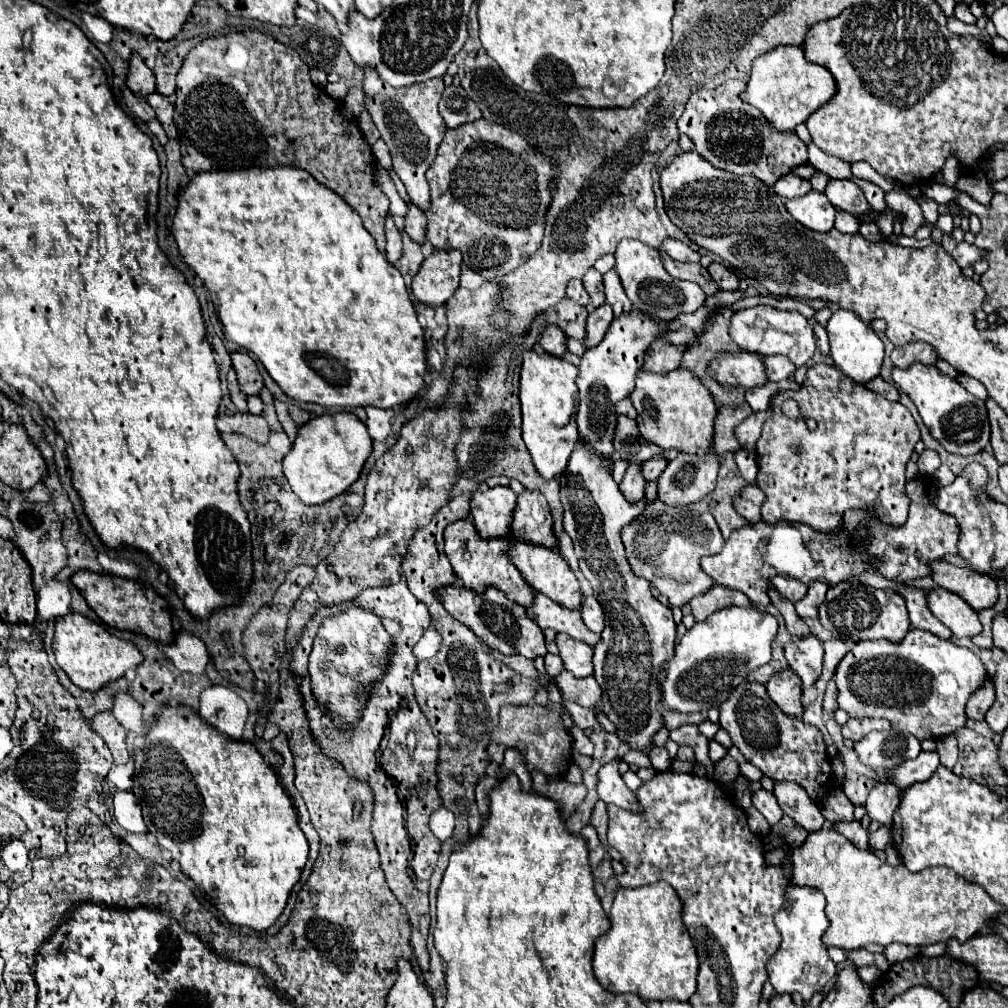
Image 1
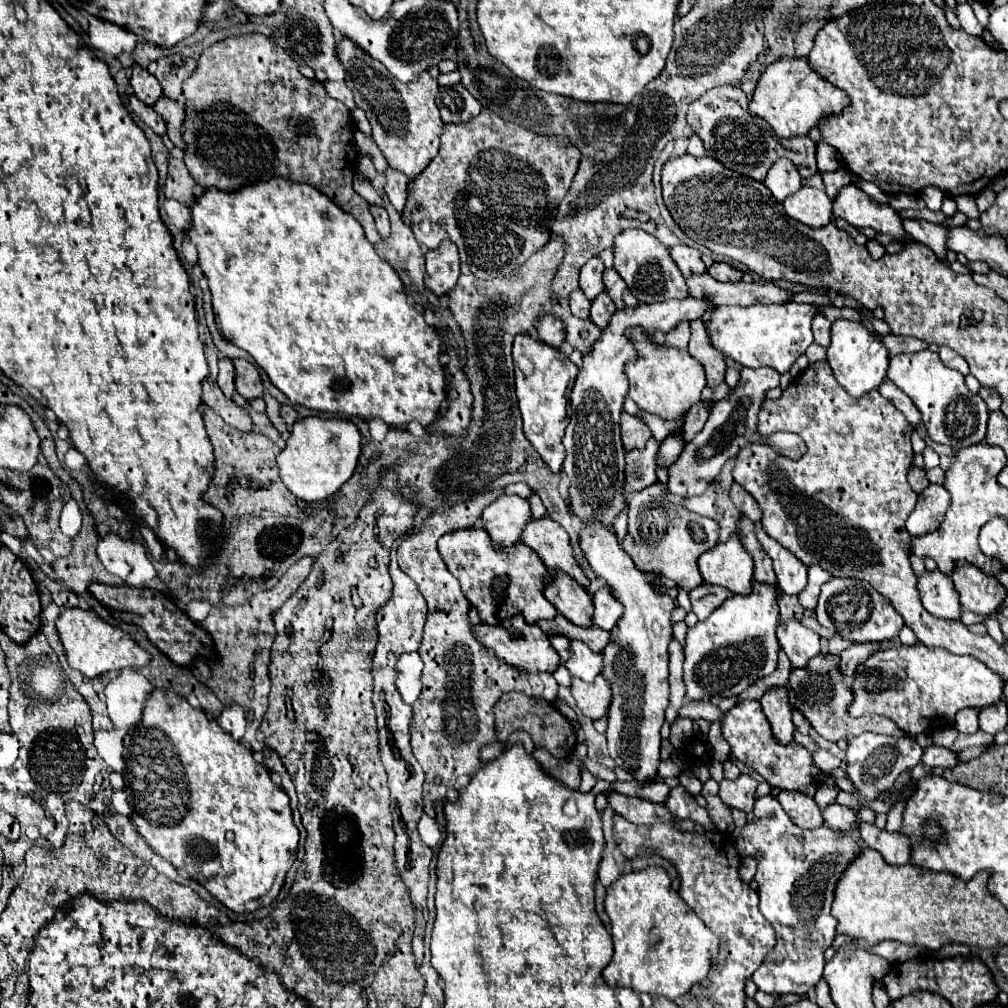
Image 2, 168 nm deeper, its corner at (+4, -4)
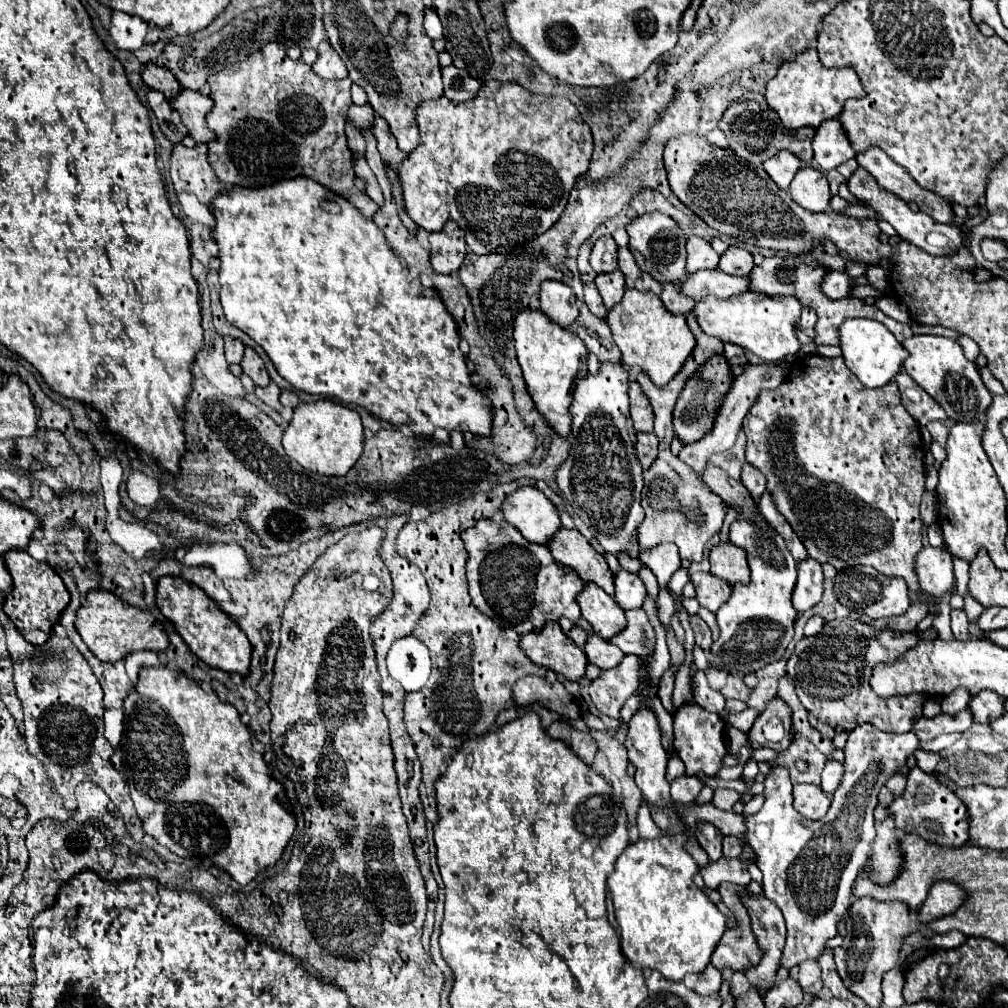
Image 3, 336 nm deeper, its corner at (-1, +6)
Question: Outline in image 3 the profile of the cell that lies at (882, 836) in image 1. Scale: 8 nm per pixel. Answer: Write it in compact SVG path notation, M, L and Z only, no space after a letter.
M921 748L915 752L915 758L917 758L917 766L923 766L925 772L935 772L937 762L941 760L941 756L937 752L927 752Z

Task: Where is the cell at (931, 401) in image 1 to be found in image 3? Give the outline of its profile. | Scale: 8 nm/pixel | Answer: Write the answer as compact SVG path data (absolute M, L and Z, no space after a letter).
M915 334L903 342L909 350L909 358L903 362L907 374L931 396L935 398L953 422L977 422L991 404L991 394L985 388L975 366L963 356L961 346L943 336L923 336Z

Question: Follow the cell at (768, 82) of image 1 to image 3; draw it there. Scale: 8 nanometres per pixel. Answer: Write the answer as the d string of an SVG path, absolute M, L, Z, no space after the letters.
M809 48L797 54L793 60L781 64L775 78L767 82L767 104L779 114L781 124L787 130L797 130L803 126L817 128L823 120L835 118L841 114L845 100L863 98L865 90L859 82L859 76L851 68L825 68L819 62L817 50Z

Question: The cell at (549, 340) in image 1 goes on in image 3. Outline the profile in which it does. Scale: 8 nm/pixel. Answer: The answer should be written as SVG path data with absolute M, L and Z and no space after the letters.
M559 280L541 282L541 310L559 326L567 328L579 314L575 292Z

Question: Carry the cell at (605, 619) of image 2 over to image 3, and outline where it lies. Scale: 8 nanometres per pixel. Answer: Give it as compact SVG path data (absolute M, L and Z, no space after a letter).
M619 570L615 576L615 602L623 610L631 610L643 606L645 598L647 598L647 588L639 578L639 574Z

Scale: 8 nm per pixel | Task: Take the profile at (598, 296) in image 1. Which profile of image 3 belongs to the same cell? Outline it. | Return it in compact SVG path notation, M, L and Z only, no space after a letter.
M605 234L595 242L589 262L597 274L613 272L617 268L617 244L611 234Z

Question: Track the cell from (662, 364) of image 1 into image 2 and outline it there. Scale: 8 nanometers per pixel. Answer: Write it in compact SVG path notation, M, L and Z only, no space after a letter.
M682 322L680 326L676 326L672 332L662 334L656 332L656 336L652 338L654 344L664 346L664 348L678 348L678 350L686 350L688 348L688 340L690 340L690 326L688 322Z

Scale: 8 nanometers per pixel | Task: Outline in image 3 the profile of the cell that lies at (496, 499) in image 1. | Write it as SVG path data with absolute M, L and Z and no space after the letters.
M521 486L517 492L507 496L501 512L505 514L505 520L519 528L531 542L545 544L561 528L557 508L535 486Z

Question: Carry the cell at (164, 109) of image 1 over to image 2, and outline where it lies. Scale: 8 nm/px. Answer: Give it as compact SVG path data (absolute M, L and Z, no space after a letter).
M164 96L152 108L154 108L154 112L158 112L164 118L166 134L174 142L174 146L184 148L184 140L182 140L182 132L180 132L180 126L182 126L182 120L184 120L184 108L178 102L168 100Z

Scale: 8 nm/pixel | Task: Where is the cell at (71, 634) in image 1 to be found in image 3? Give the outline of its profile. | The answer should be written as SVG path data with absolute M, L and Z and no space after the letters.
M103 588L89 590L87 598L83 600L83 606L77 612L75 626L83 642L89 646L89 650L103 662L117 662L135 650L161 652L169 646L169 638L165 630L147 610L131 606L119 596L115 596L111 590L103 590Z

